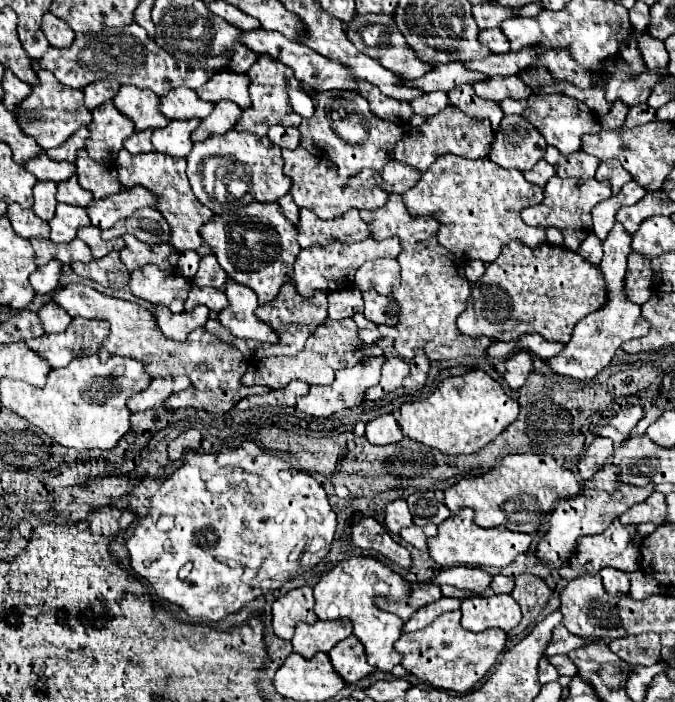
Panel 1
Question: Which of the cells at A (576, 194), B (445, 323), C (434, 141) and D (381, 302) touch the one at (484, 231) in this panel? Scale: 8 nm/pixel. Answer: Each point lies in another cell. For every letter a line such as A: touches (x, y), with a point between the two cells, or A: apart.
A: touches (532, 205)
B: touches (436, 230)
C: touches (453, 154)
D: apart

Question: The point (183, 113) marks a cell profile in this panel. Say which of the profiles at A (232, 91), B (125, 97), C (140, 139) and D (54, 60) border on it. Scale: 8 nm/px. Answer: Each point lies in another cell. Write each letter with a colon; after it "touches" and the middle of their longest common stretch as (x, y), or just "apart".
A: touches (203, 99)
B: touches (160, 111)
C: apart
D: touches (178, 87)

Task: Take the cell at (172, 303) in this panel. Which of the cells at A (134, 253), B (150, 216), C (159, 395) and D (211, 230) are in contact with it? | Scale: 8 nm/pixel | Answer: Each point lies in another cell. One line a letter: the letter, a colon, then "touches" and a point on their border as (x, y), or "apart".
A: touches (154, 265)
B: apart
C: apart
D: apart

